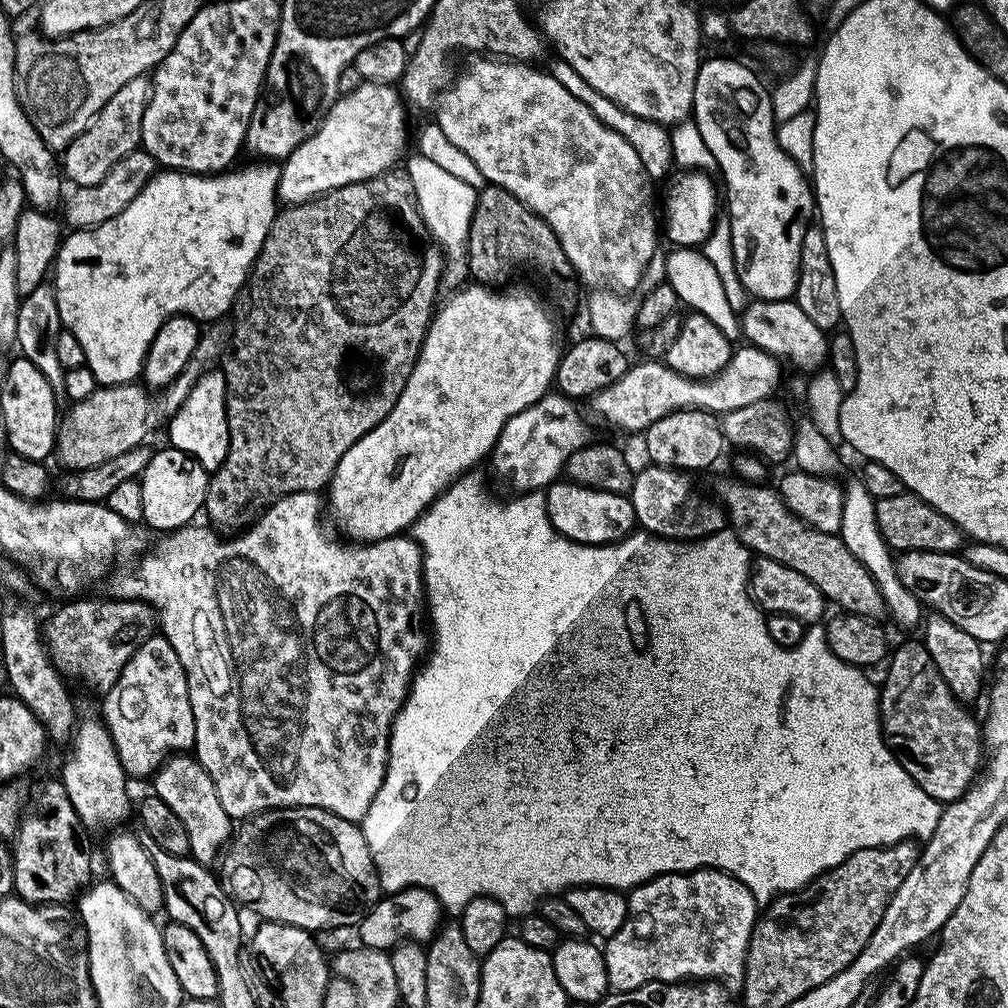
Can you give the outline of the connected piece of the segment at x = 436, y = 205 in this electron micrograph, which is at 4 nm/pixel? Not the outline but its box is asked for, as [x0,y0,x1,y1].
[406,154,478,286]

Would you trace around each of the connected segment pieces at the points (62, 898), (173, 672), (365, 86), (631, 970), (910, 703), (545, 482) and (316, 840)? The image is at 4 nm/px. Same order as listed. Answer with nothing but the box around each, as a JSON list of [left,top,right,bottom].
[[12,779,92,906],[102,634,195,777],[277,82,408,206],[603,868,758,992],[879,639,986,805],[490,394,590,492],[218,808,382,934]]

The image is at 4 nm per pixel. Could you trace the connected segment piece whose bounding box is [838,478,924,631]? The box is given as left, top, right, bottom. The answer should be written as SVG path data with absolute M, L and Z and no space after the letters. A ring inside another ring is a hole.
M858 478L852 480L848 484L845 483L843 489L843 508L838 535L842 537L846 548L866 566L867 572L879 586L887 615L892 616L898 627L917 631L924 620L924 613L922 614L924 606L912 591L906 590L906 586L903 586L901 579L898 578L895 555L882 538L881 531L878 530L875 500L866 490L864 483Z

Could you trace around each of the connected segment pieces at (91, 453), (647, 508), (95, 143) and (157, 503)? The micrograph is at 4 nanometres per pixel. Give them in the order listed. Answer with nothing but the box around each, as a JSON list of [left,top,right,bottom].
[[55,326,226,470],[628,464,727,540],[62,75,152,187],[138,446,209,534]]

